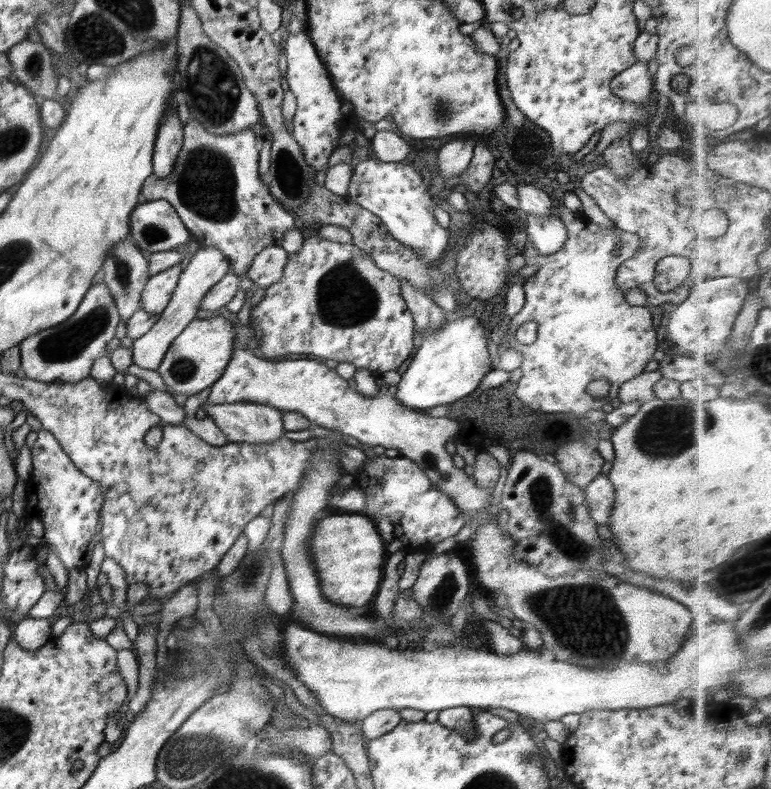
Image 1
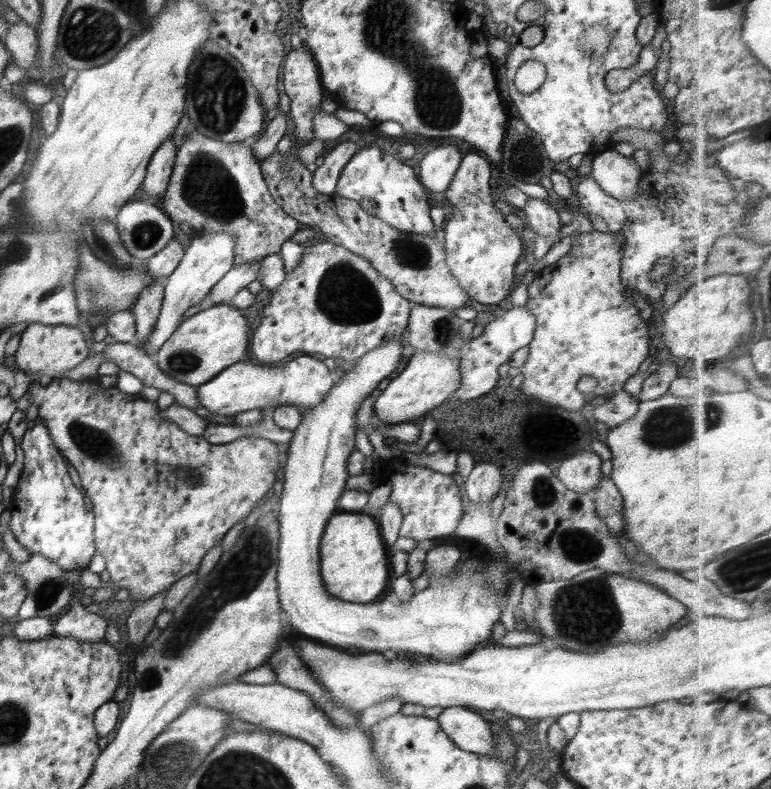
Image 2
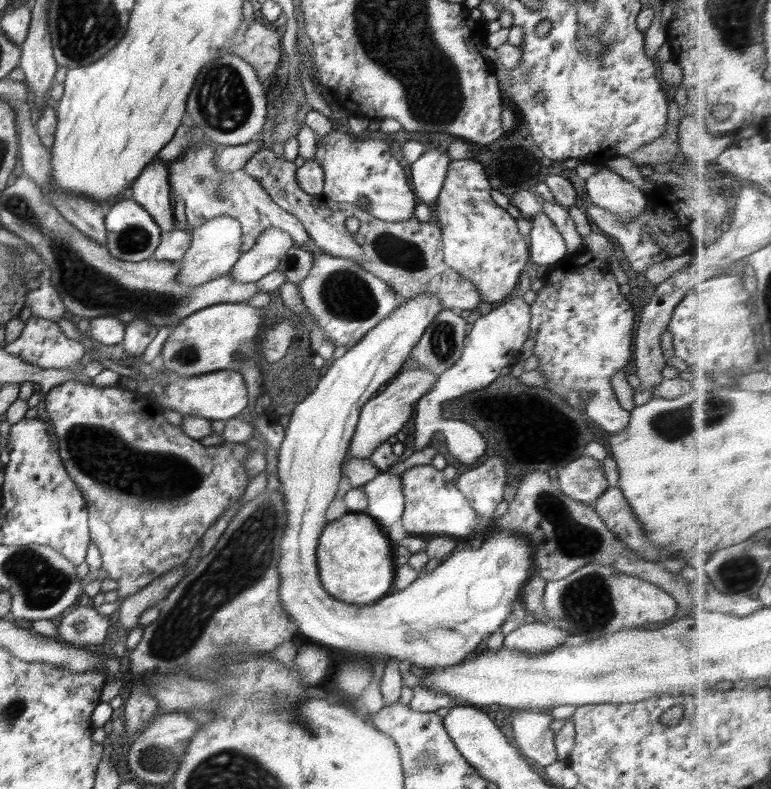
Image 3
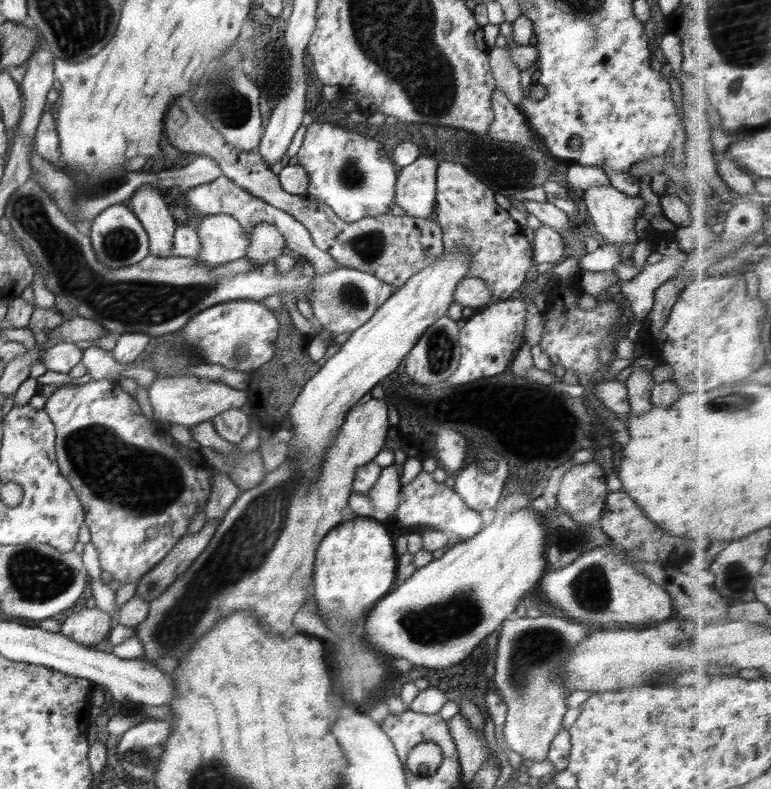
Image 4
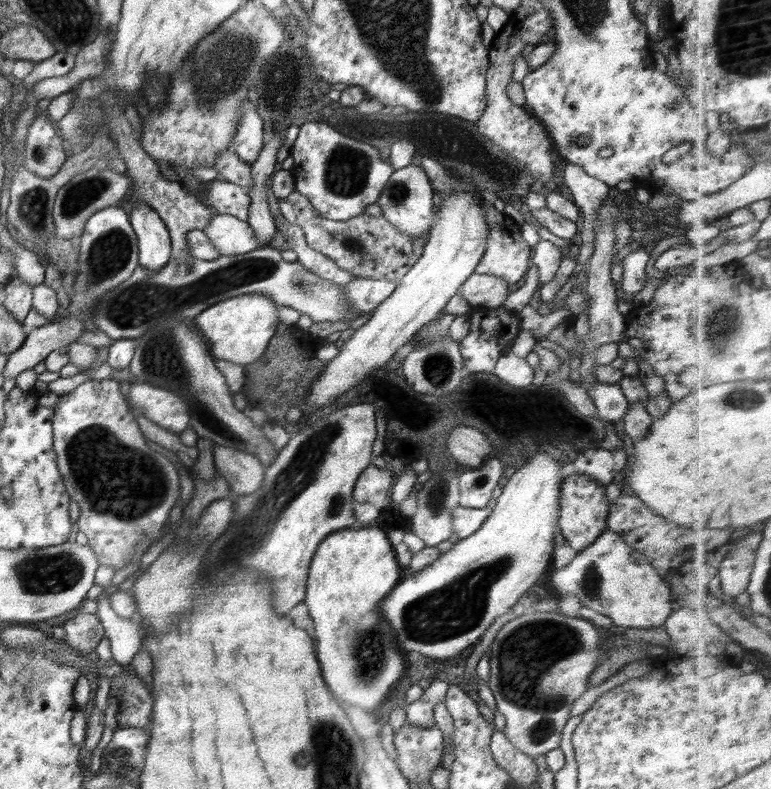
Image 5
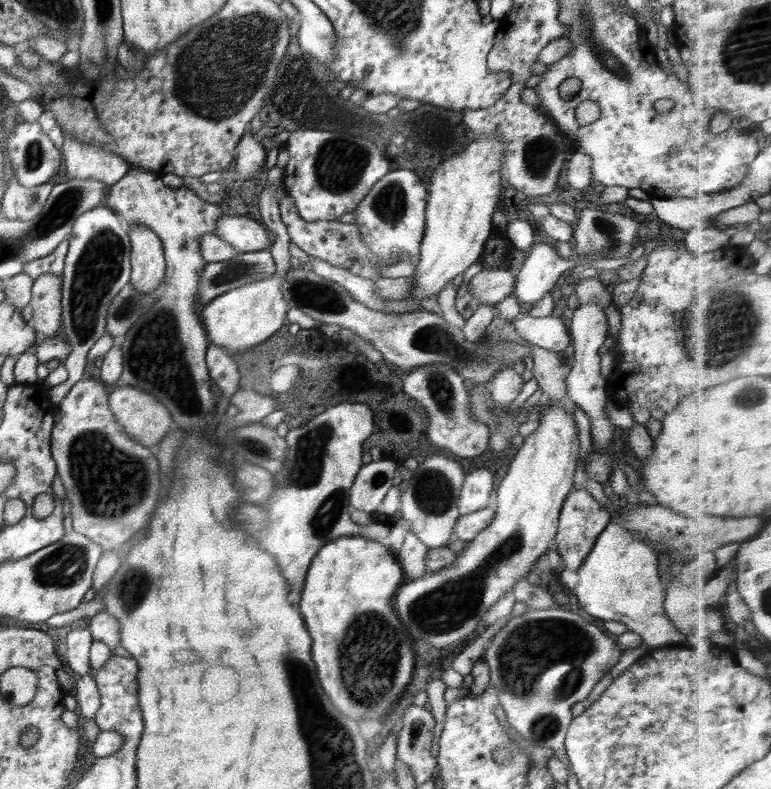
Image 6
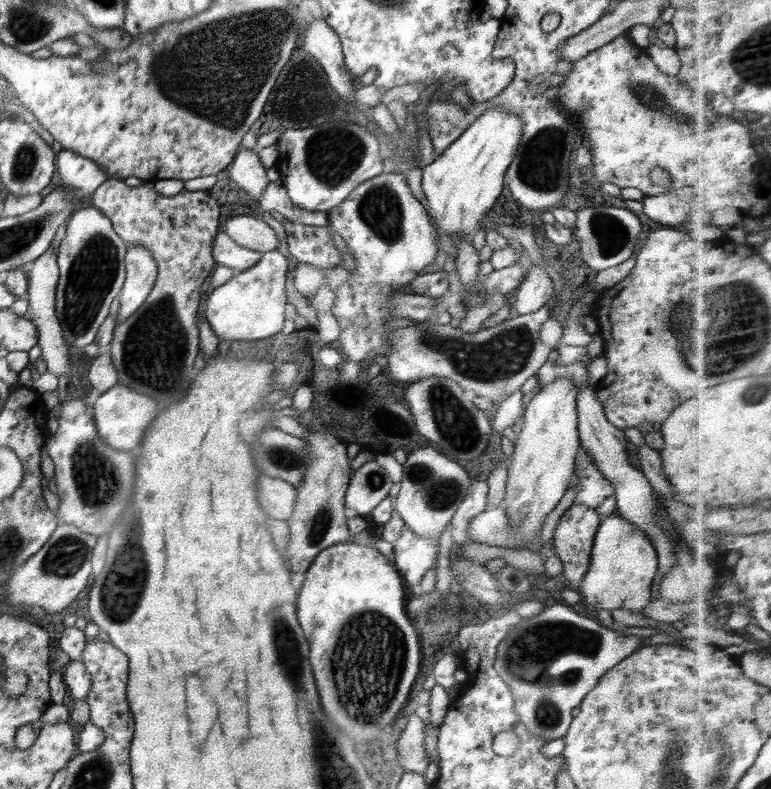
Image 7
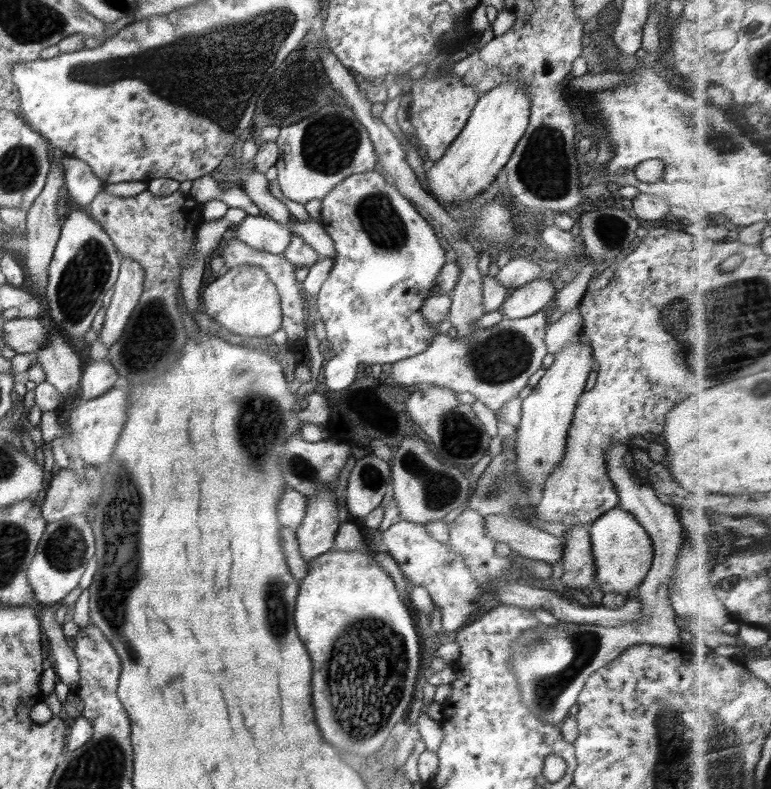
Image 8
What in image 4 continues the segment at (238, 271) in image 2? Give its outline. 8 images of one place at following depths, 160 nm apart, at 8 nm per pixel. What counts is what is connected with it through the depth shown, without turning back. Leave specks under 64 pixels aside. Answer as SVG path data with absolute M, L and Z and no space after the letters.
M260 222L249 234L249 245L246 258L254 265L266 265L282 256L286 248L283 234L268 222Z

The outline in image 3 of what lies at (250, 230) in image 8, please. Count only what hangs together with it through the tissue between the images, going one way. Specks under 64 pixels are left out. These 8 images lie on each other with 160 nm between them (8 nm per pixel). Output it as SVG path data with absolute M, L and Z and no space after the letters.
M217 216L207 220L191 232L191 245L184 257L178 262L178 281L188 287L208 283L217 277L228 275L242 254L242 227L231 216Z

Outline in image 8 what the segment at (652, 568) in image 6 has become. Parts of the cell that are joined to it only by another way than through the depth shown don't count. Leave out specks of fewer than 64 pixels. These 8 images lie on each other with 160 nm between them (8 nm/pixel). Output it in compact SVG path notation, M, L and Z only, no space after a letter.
M616 506L600 515L587 529L590 534L595 564L594 588L602 590L603 593L618 592L623 595L629 594L633 588L639 588L653 561L653 543L644 527L635 519L635 516Z

